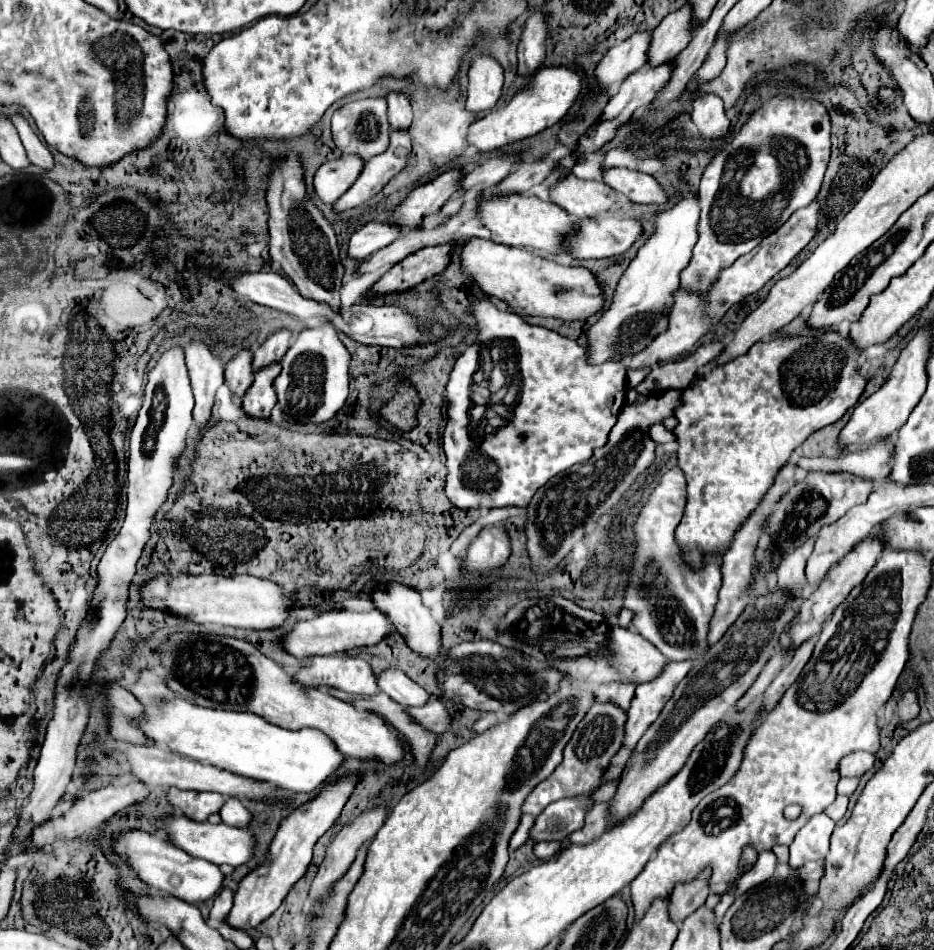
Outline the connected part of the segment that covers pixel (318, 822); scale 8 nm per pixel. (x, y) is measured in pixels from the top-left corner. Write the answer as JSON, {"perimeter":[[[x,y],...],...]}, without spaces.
{"perimeter":[[[348,773],[346,777],[326,785],[320,795],[316,795],[308,803],[296,807],[288,817],[282,819],[282,823],[280,823],[280,827],[278,827],[272,843],[270,843],[266,861],[262,865],[258,865],[256,869],[252,869],[238,883],[238,891],[236,891],[236,897],[234,897],[234,907],[226,917],[226,921],[232,927],[238,927],[238,929],[256,927],[258,923],[268,919],[280,907],[280,903],[286,897],[286,893],[290,891],[290,887],[306,873],[308,863],[312,861],[312,849],[314,849],[316,841],[340,817],[342,807],[346,805],[346,801],[350,799],[350,795],[352,795],[352,791],[358,783],[360,783],[360,777],[356,773]]]}

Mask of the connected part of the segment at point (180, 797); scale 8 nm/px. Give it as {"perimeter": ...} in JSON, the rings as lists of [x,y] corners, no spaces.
{"perimeter":[[[172,787],[168,791],[168,801],[186,817],[194,821],[206,821],[210,813],[220,811],[224,805],[224,797],[220,793],[198,793],[198,791],[182,791]]]}

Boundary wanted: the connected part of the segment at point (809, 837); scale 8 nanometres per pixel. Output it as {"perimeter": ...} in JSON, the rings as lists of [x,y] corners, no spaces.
{"perimeter":[[[824,813],[810,817],[790,845],[790,867],[798,869],[808,861],[822,861],[828,855],[834,825],[836,823]]]}

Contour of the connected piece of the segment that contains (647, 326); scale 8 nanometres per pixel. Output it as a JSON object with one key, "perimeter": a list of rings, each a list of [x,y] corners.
{"perimeter":[[[682,175],[674,177],[672,183],[676,187],[676,205],[656,215],[652,237],[638,249],[636,257],[630,261],[628,269],[618,281],[610,307],[588,329],[588,349],[594,363],[636,353],[638,349],[644,349],[648,345],[650,337],[656,337],[666,329],[666,311],[670,305],[670,297],[672,291],[680,285],[680,271],[690,263],[692,249],[698,241],[700,219],[698,193]]]}

